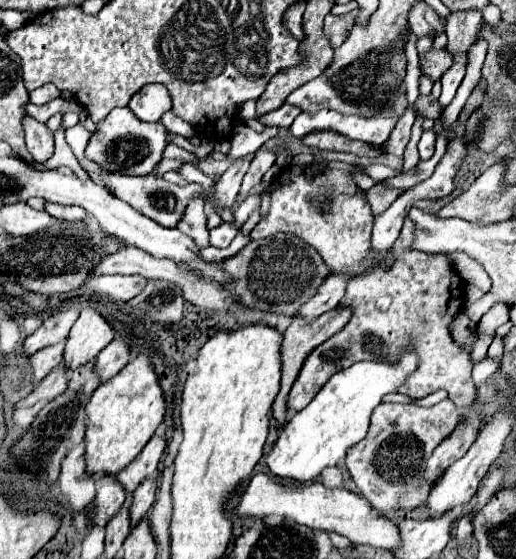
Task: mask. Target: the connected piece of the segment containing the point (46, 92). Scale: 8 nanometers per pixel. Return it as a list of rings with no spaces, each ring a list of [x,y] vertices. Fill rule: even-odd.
[[[47,83],[47,85],[43,85],[43,87],[35,89],[35,91],[31,91],[29,95],[31,95],[31,101],[33,101],[37,107],[41,107],[41,105],[49,103],[51,99],[57,99],[57,97],[61,95],[61,91],[59,91],[55,85]]]

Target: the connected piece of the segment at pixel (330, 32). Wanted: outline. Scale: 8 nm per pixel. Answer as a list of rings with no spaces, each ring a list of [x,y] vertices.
[[[355,9],[351,13],[345,13],[345,15],[339,15],[339,17],[333,17],[333,15],[325,17],[323,33],[329,37],[333,49],[337,49],[339,45],[345,43],[345,39],[349,37],[349,29],[355,25],[357,15],[359,15],[359,9]]]

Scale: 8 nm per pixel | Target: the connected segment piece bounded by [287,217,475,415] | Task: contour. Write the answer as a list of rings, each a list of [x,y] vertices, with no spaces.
[[[405,217],[403,229],[399,239],[395,241],[391,253],[395,257],[391,267],[383,267],[377,265],[373,269],[367,269],[363,275],[353,277],[347,283],[345,297],[339,304],[347,304],[353,309],[353,317],[351,321],[333,337],[329,337],[327,341],[323,341],[321,345],[317,345],[305,359],[291,391],[289,391],[289,399],[287,399],[287,411],[289,415],[295,415],[297,411],[301,411],[305,405],[309,405],[311,397],[315,397],[315,393],[321,389],[323,381],[327,381],[331,375],[335,375],[339,369],[347,369],[357,361],[375,361],[375,359],[385,359],[391,361],[397,357],[399,349],[403,345],[415,345],[419,349],[419,369],[415,373],[411,373],[411,377],[405,381],[405,389],[399,389],[399,393],[405,393],[413,399],[421,399],[427,397],[429,393],[437,391],[437,389],[447,389],[449,399],[457,405],[457,407],[467,407],[471,405],[471,401],[475,399],[475,387],[471,385],[471,357],[467,351],[463,351],[453,337],[449,335],[449,323],[451,319],[465,307],[465,289],[463,289],[463,281],[459,279],[457,273],[451,273],[451,267],[447,265],[447,257],[439,255],[439,253],[425,253],[419,249],[413,249],[413,239],[415,239],[415,223]]]

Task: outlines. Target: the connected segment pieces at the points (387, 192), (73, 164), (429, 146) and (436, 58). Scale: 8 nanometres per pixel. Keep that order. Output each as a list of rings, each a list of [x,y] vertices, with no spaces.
[[[373,185],[371,189],[363,191],[363,195],[365,195],[367,203],[371,205],[373,215],[379,215],[379,213],[389,209],[389,205],[401,195],[401,191],[399,189],[387,189],[383,185]]]
[[[61,127],[61,129],[55,133],[55,151],[53,151],[51,161],[47,161],[47,163],[43,163],[43,165],[33,165],[33,167],[37,167],[37,169],[45,169],[45,167],[61,167],[61,165],[67,165],[69,169],[75,171],[77,177],[81,177],[81,179],[89,179],[89,173],[79,165],[79,161],[77,161],[77,157],[73,155],[71,147],[65,143],[63,133],[65,133],[65,127]]]
[[[423,131],[419,141],[419,157],[431,159],[433,151],[435,151],[435,131]]]
[[[431,49],[425,59],[421,61],[421,69],[431,77],[431,81],[439,79],[443,75],[443,71],[447,71],[451,67],[453,59],[451,55],[447,55],[447,49],[441,49],[441,51],[435,51]]]

